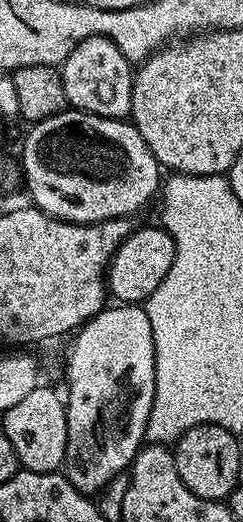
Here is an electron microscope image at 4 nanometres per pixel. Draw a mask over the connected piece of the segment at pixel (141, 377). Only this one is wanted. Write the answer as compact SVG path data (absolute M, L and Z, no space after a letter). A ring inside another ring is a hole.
M109 305L98 315L91 317L75 331L69 340L69 352L65 355L65 387L69 392L64 392L65 412L67 413L67 453L63 464L63 474L71 481L77 491L94 493L101 491L117 474L128 472L132 462L137 457L146 442L145 430L147 421L151 417L151 405L155 397L155 345L151 337L151 321L147 321L147 313L141 305Z

